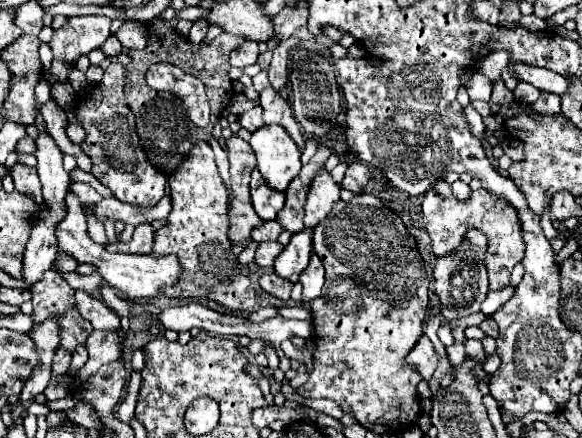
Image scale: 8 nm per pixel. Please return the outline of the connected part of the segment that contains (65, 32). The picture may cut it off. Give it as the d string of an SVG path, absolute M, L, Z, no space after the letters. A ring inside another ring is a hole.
M72 17L64 27L54 31L50 41L54 55L50 73L56 81L68 81L70 67L76 65L78 57L102 47L110 35L110 23L108 17Z

